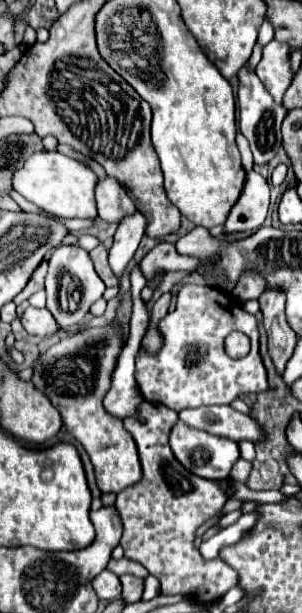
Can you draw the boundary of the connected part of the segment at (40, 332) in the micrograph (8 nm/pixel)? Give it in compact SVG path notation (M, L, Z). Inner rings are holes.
M28 306L24 310L24 314L20 316L20 322L24 326L24 330L32 336L40 336L40 338L46 338L46 336L52 336L58 332L58 326L56 326L56 320L52 318L52 314L46 310L46 308L34 308L34 306Z

